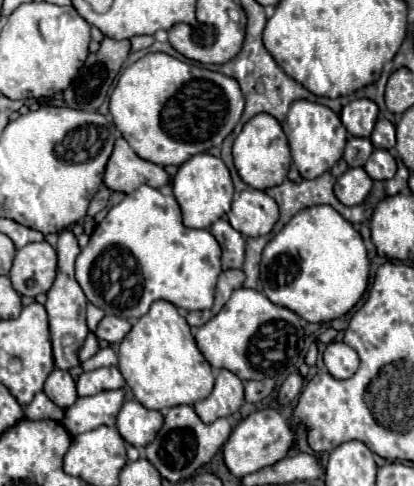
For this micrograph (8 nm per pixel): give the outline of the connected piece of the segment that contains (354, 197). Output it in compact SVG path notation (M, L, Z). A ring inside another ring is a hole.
M362 167L348 169L346 173L342 173L338 177L338 181L334 185L334 193L344 205L362 203L370 189L372 189L372 179L366 175L366 171Z

